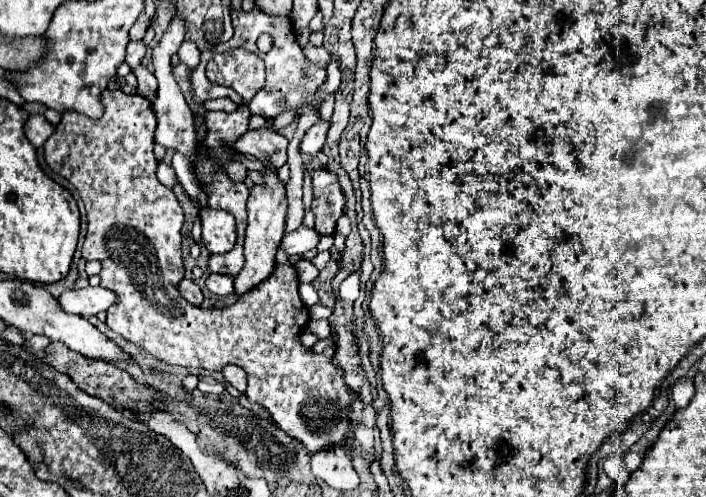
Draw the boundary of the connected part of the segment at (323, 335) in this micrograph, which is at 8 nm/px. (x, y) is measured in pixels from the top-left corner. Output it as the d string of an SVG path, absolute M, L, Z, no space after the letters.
M308 320L306 330L312 332L312 334L316 334L320 340L326 340L326 338L332 336L332 334L330 334L330 324L328 324L328 320Z

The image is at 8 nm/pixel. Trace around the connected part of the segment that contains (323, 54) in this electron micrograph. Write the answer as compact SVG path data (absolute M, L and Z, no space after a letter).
M308 44L304 48L304 54L312 64L322 64L322 68L328 68L328 64L330 64L330 54L324 48L314 48L312 44Z

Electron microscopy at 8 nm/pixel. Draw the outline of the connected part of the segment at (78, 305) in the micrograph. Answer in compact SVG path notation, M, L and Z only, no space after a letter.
M102 286L66 290L58 298L58 302L62 304L62 308L68 314L80 314L86 318L96 316L102 310L108 310L114 304L114 300L118 300L114 296L114 292L110 292L108 288L102 288Z

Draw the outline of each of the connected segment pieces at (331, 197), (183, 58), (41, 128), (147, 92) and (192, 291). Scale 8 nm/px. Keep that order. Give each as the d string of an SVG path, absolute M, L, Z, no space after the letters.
M318 170L312 174L314 200L312 212L316 216L316 230L324 234L334 234L336 220L344 212L344 196L338 186L338 180L328 170Z
M184 42L178 50L180 62L184 62L188 68L196 68L200 64L200 50L192 42Z
M34 114L28 118L26 126L24 126L24 132L26 132L26 138L36 146L40 148L48 138L50 134L54 132L54 126L42 116L42 114Z
M138 66L136 70L134 70L134 74L136 74L136 78L138 78L138 86L136 86L136 92L138 94L142 94L142 96L146 96L150 102L154 102L156 100L156 78L144 68L144 66Z
M184 278L184 280L178 284L178 292L180 292L180 296L182 296L184 300L188 300L190 304L194 304L194 306L200 306L200 304L202 304L202 292L200 292L200 288L194 284L194 280Z

